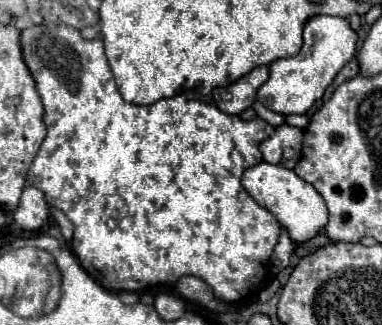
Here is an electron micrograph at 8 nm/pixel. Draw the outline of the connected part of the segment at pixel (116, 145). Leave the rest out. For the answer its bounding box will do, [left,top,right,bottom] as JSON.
[21,25,281,303]

